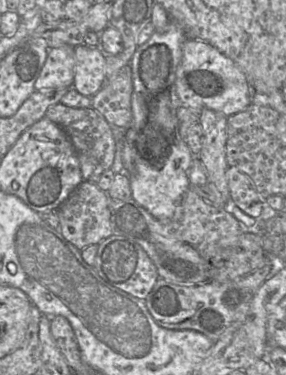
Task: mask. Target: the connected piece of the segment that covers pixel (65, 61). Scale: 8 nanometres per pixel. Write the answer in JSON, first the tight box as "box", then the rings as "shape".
{"box":[35,45,75,91],"shape":[[[63,45],[48,50],[47,59],[35,81],[37,91],[53,88],[71,88],[75,76],[75,51]]]}

